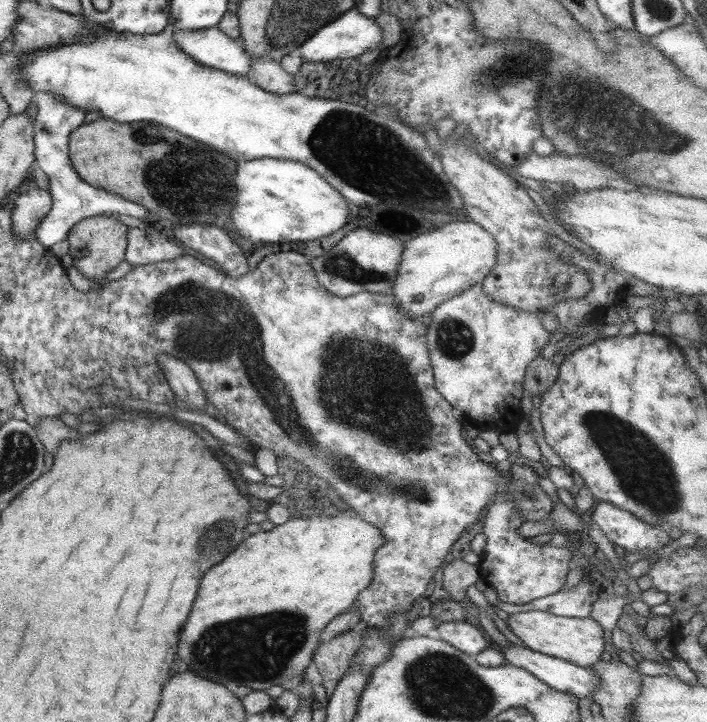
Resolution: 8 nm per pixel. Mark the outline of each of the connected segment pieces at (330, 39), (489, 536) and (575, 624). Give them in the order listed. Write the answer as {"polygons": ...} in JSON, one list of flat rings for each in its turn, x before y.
{"polygons":[[[355,7,335,17,334,21,324,24,313,36,309,36,299,47,300,58,309,62,325,62,343,60,343,58,356,58,376,46,380,47,382,32,373,18,361,15]],[[499,493,494,502,487,506,487,513,480,527,486,536,485,551,477,563,480,578,495,590,501,602,523,605,557,593,566,584,570,571,569,559,573,551,564,547,533,544,529,537,520,536,517,528,523,524,523,517,517,515,513,497,509,493]],[[529,610,508,614,505,624,528,649,560,658,579,665,589,667,599,662,603,652,603,630,590,616,587,618,567,618,555,616,542,610]]]}

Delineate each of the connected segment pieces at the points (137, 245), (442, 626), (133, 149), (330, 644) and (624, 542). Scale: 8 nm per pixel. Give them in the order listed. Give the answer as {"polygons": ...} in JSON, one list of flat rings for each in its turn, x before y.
{"polygons":[[[132,227,127,229,124,261,134,266,172,260,186,253,191,252,167,232]],[[449,619,438,623,435,637,448,642,457,650,470,656,476,655,481,650,488,648,488,643,477,630,477,624,472,621,452,621]],[[97,118,83,123,69,135,68,155,73,170,79,178,142,206,151,220,167,220,177,225,209,225,215,222,219,212,235,206,235,162,225,154,179,136,159,124,115,122,109,118]],[[347,629,314,647,312,660,321,676,321,684,327,697,333,692,340,676,348,671,362,640,363,636]],[[603,501,593,506,591,519,611,544,620,546,627,552,642,550,644,555,641,559,657,552,673,537,665,529,643,523,629,512]]]}

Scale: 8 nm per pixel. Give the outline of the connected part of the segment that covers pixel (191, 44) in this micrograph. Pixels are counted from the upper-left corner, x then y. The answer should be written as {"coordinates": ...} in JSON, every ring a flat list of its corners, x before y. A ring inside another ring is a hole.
{"coordinates":[[216,27,203,31,173,29,171,38,187,56,204,67,243,77,252,66,252,60,239,42,228,38]]}

